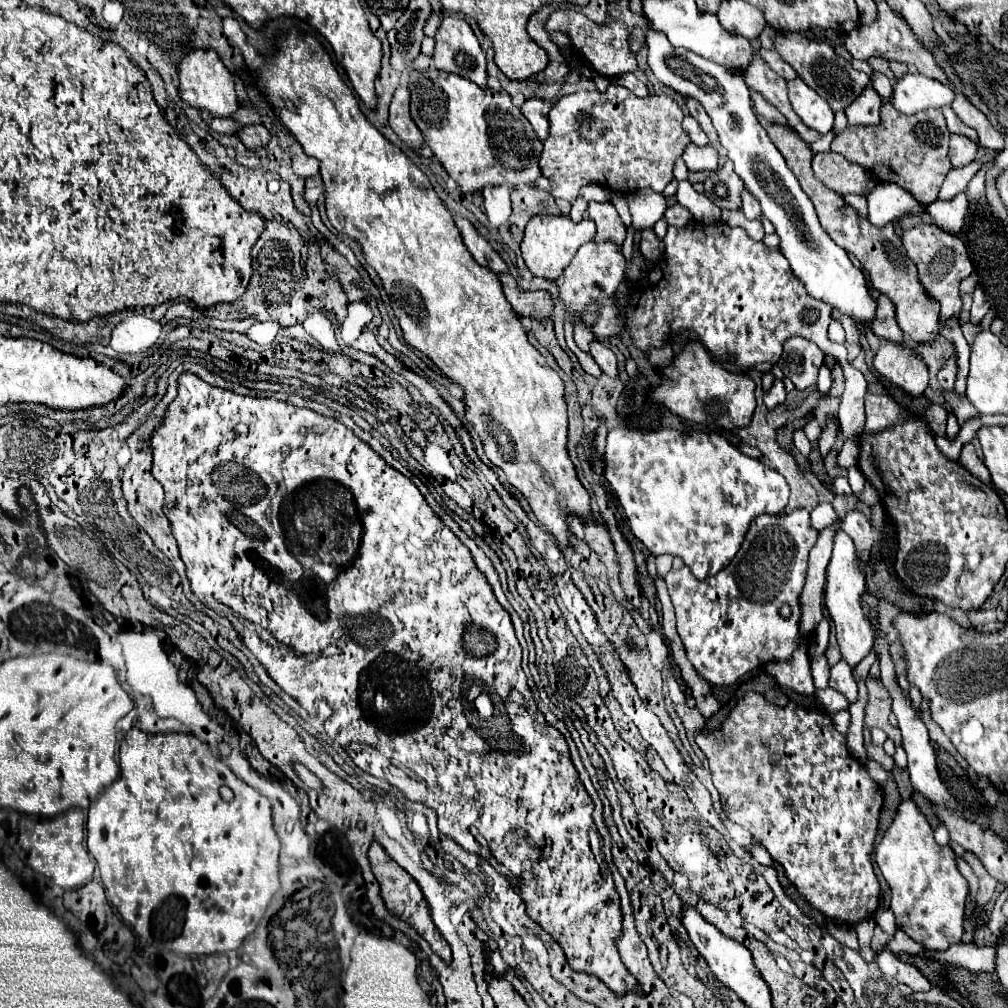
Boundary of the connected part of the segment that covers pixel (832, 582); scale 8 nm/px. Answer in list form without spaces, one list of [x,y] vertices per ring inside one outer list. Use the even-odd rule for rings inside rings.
[[[838,530],[834,536],[834,548],[832,548],[832,558],[826,568],[826,586],[824,586],[824,606],[830,614],[830,620],[836,626],[836,636],[840,644],[840,652],[850,666],[856,666],[870,650],[872,650],[872,624],[864,618],[864,612],[860,608],[860,592],[866,590],[866,582],[860,570],[860,564],[856,564],[854,556],[854,544],[852,538],[844,532]]]

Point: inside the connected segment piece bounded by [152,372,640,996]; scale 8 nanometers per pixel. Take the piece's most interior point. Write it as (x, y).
(413, 599)

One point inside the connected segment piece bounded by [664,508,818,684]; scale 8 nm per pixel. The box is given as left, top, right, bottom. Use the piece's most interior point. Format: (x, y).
(729, 624)

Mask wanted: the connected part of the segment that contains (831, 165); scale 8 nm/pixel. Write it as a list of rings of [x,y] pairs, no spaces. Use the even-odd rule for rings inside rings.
[[[822,152],[816,154],[812,160],[812,168],[816,172],[816,178],[828,184],[828,188],[836,190],[838,194],[862,194],[866,196],[874,186],[876,180],[864,172],[864,168],[850,164],[844,160],[844,156],[836,152]]]

